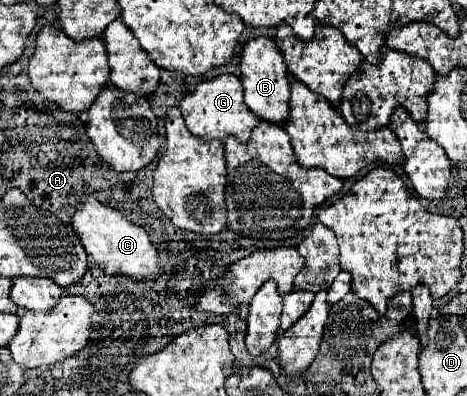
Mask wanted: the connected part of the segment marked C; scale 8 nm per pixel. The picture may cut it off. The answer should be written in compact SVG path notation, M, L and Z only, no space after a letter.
M86 195L82 201L82 207L78 207L72 217L72 227L76 229L86 253L94 259L94 263L104 267L104 271L110 275L122 273L136 281L154 279L162 273L162 267L158 263L158 251L140 225L128 221L120 211L104 207L92 195Z

